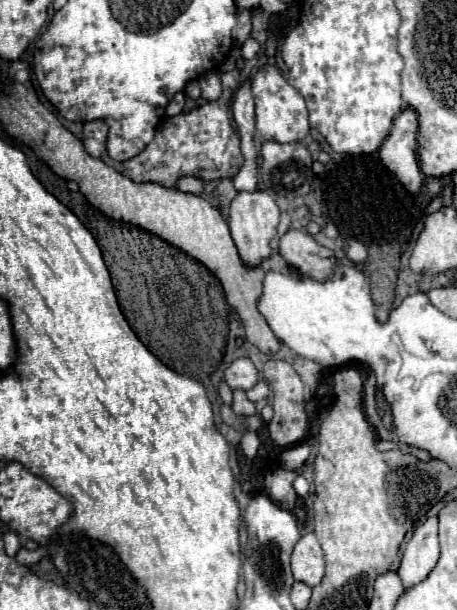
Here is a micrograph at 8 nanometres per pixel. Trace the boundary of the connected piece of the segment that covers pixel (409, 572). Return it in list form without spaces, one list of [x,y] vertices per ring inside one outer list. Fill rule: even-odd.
[[[428,517],[408,541],[398,575],[404,587],[412,587],[428,577],[428,573],[436,567],[440,557],[438,547],[438,517]]]

